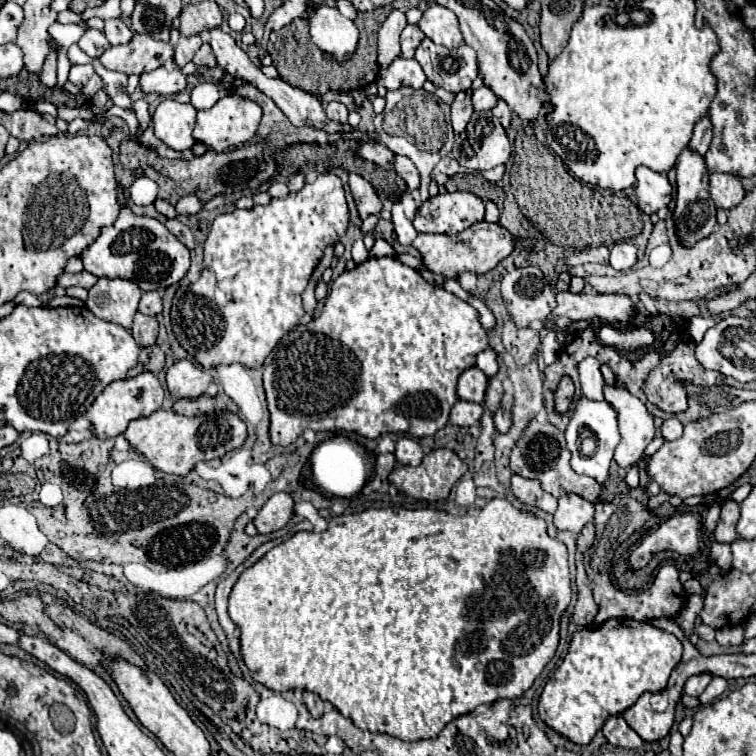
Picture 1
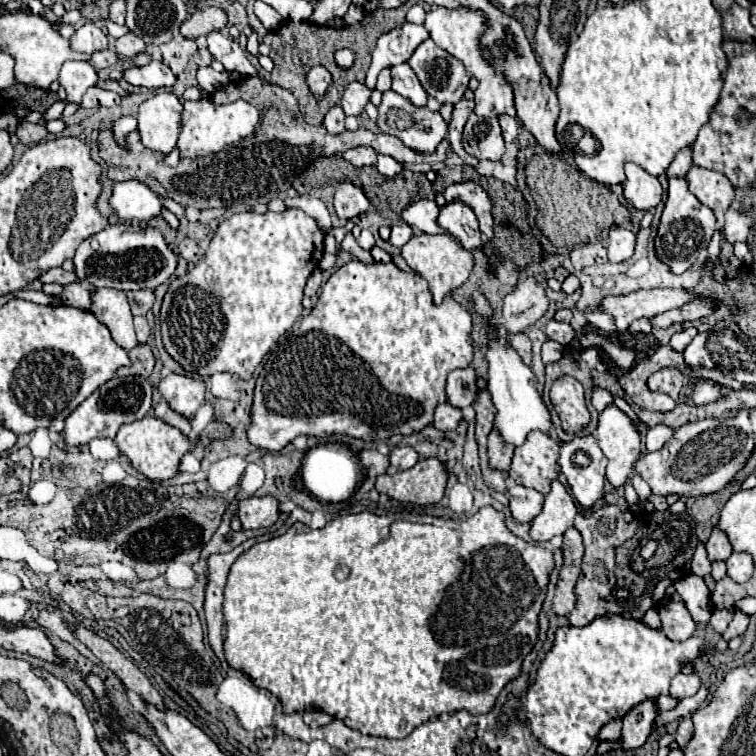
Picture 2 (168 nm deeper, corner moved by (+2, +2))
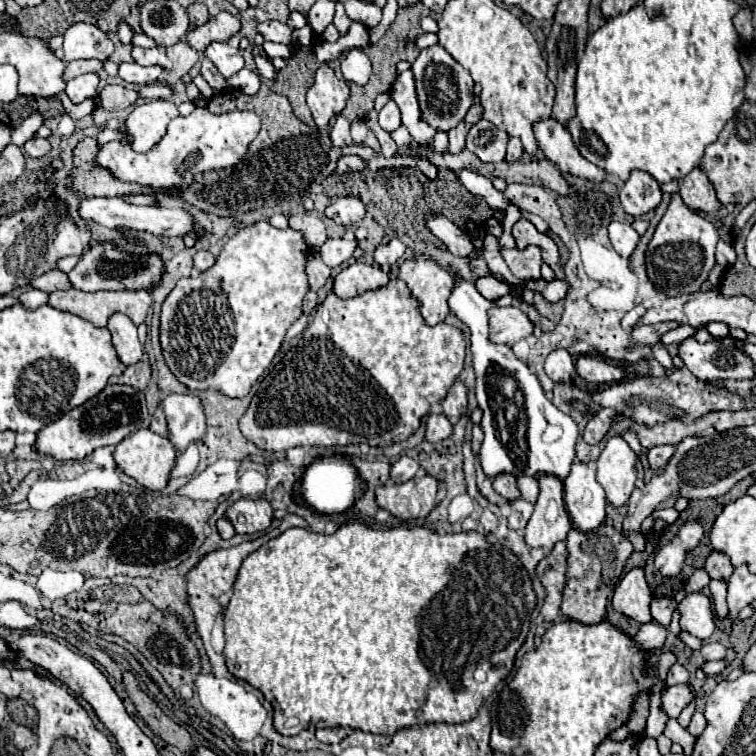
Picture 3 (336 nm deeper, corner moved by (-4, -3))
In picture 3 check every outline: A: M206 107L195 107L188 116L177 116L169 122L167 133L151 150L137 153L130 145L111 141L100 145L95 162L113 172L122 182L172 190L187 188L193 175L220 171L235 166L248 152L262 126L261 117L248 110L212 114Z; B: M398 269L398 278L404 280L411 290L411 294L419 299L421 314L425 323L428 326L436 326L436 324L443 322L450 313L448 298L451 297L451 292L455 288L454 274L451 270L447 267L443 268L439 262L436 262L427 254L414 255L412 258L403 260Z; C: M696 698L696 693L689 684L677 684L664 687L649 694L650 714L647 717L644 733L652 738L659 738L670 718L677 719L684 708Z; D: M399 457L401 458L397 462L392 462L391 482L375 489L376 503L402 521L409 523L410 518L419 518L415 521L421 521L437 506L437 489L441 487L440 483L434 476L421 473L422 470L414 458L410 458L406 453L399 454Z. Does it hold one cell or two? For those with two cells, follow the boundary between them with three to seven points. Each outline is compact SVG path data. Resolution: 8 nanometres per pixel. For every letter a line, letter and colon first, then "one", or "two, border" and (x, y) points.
A: one
B: one
C: two, border (664, 688), (661, 696), (661, 706), (669, 718)
D: two, border (421, 473), (406, 481), (391, 482)

